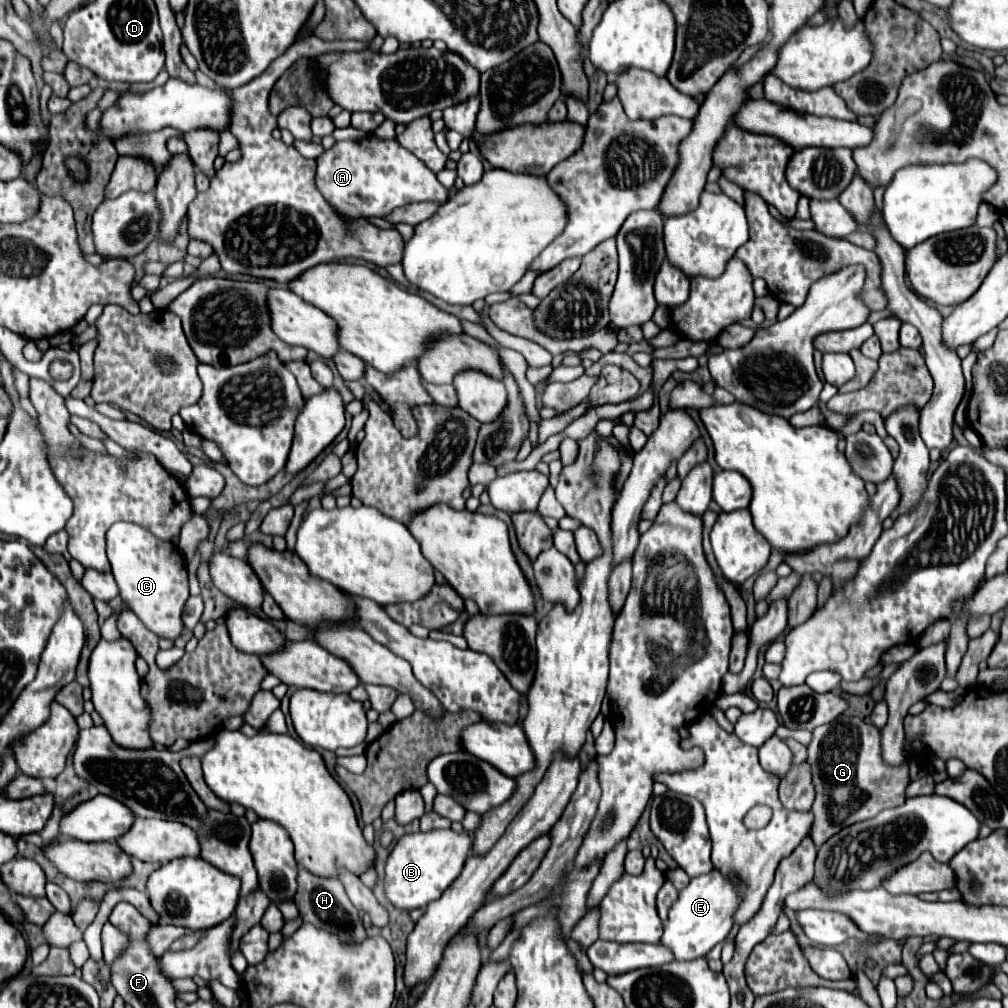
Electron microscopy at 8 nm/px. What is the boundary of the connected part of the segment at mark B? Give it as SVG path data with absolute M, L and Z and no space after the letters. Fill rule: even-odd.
M432 830L406 834L398 840L386 862L386 896L402 910L426 908L428 902L436 900L462 872L472 840L466 832L454 830Z

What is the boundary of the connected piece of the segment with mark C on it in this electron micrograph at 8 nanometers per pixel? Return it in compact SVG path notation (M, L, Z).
M116 522L108 530L108 560L114 568L114 580L124 604L144 622L144 626L158 634L158 638L176 640L182 630L182 610L190 596L188 570L180 550L172 542L164 542L134 526L132 522Z

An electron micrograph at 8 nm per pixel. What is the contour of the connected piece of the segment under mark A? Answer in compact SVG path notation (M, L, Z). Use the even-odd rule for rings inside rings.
M368 136L362 140L338 142L334 148L324 150L316 162L318 162L318 172L316 172L318 190L346 218L384 216L384 214L390 214L394 208L400 208L412 202L440 202L442 204L450 196L450 192L436 180L436 174L430 168L426 168L422 160L418 160L414 154L402 148L398 140L380 140L376 136Z

